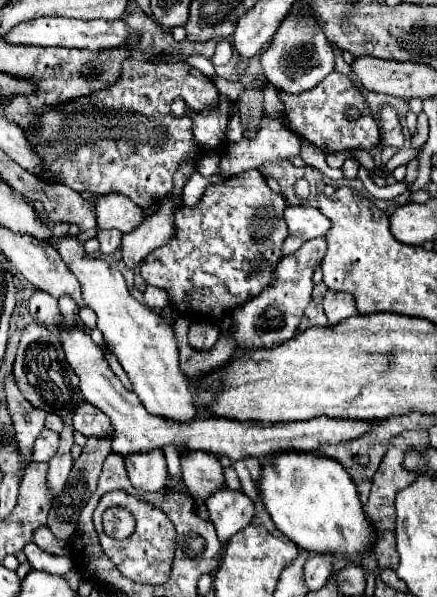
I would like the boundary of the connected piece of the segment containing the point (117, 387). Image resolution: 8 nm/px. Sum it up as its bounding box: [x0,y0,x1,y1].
[62,328,370,462]

